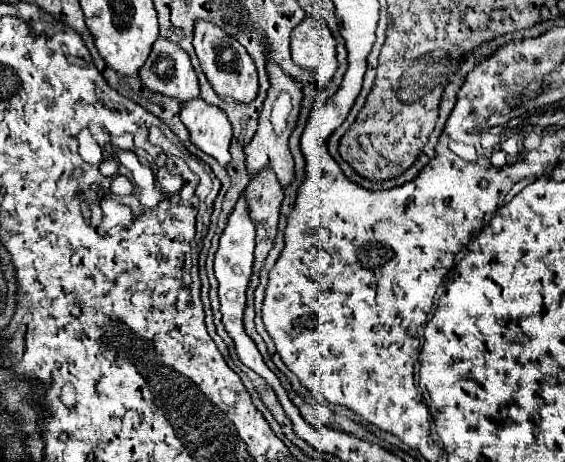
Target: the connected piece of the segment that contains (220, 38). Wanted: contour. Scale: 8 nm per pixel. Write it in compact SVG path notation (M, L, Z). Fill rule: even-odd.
M197 20L195 30L193 30L193 46L199 56L201 68L211 82L213 90L223 96L223 98L233 98L237 102L249 102L253 96L257 96L257 70L255 62L247 54L245 46L237 42L237 38L225 34L217 24L207 22L207 20Z

